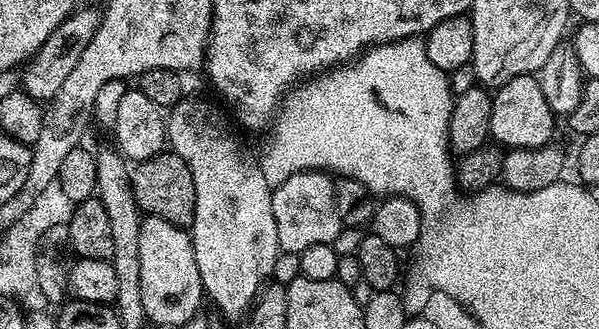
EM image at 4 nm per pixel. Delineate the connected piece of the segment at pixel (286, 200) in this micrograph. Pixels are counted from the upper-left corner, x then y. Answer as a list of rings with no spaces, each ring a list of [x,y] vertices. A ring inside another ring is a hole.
[[[299,170],[285,184],[272,189],[273,220],[277,220],[280,251],[299,255],[313,244],[338,243],[339,233],[344,233],[345,227],[335,199],[336,183],[330,173],[322,170]]]

